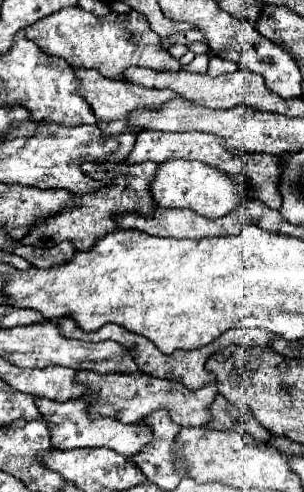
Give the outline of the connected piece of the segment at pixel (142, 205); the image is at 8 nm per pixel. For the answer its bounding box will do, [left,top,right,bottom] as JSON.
[20,163,156,251]

